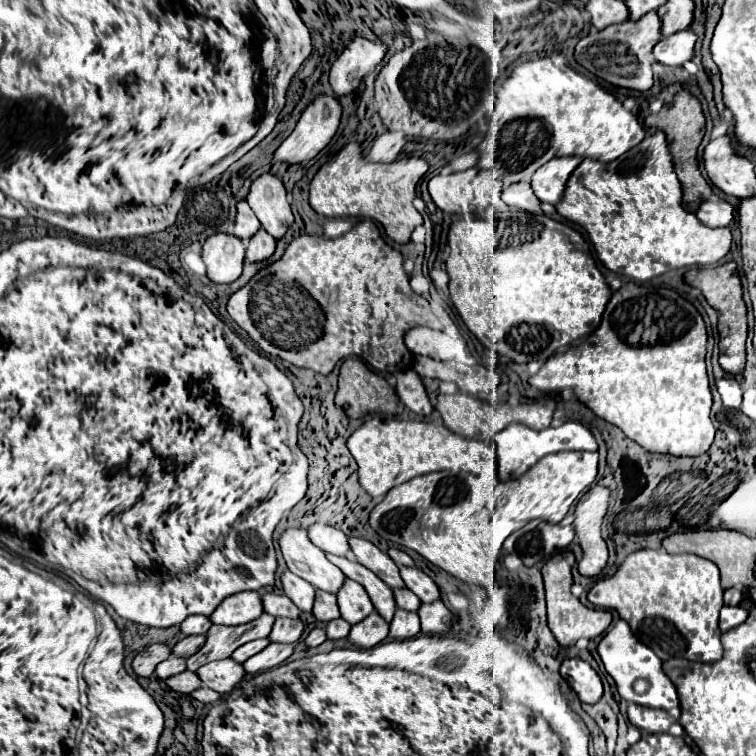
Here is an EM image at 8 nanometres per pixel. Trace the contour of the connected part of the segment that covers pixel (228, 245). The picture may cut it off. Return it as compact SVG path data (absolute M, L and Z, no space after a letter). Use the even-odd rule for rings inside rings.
M215 233L203 245L207 277L213 283L233 283L241 275L245 245L229 233Z

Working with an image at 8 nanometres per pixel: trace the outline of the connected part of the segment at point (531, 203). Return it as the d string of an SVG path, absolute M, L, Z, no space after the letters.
M519 181L519 183L509 185L503 191L503 201L509 207L515 207L515 209L521 209L527 213L535 213L535 215L541 213L541 207L539 207L541 201L535 197L535 193L527 181Z

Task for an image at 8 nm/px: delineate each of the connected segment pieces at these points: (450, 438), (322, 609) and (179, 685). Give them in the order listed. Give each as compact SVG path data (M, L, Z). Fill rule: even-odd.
M373 416L368 419L349 437L347 447L351 455L355 457L359 465L359 483L371 497L385 495L391 487L401 485L417 475L433 473L433 471L469 471L473 475L479 475L483 469L495 467L495 447L493 443L465 439L461 435L455 435L443 424L435 424L427 421L402 420L398 417Z
M317 591L317 597L315 597L315 607L313 607L313 615L323 621L323 623L329 623L331 619L339 617L339 607L337 607L337 599L333 593L323 593L323 591Z
M183 671L179 675L173 675L167 679L167 685L173 689L173 691L179 691L179 693L193 693L195 689L199 689L203 683L197 679L197 673L195 671Z

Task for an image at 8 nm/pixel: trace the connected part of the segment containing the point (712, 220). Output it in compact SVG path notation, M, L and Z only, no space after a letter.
M705 201L695 213L707 227L727 227L733 219L733 207L727 201Z

